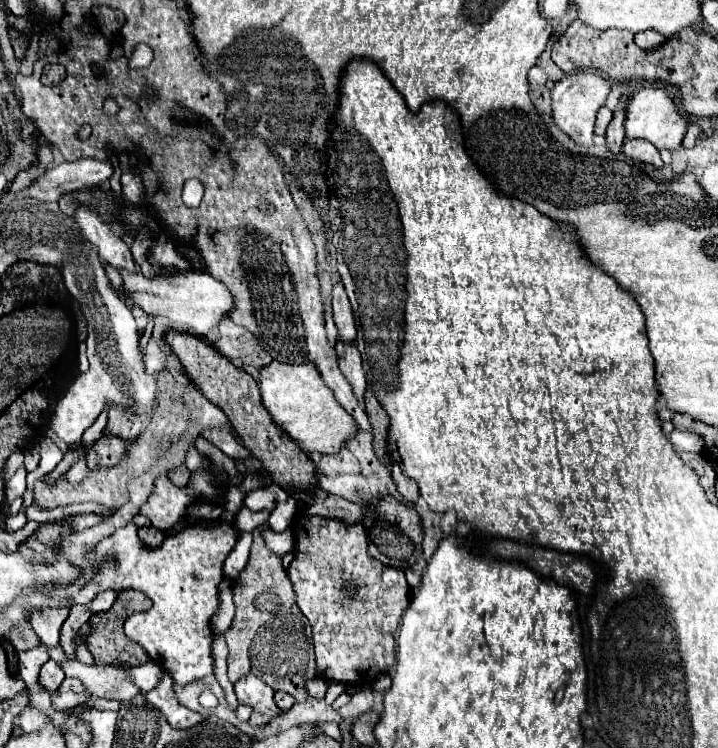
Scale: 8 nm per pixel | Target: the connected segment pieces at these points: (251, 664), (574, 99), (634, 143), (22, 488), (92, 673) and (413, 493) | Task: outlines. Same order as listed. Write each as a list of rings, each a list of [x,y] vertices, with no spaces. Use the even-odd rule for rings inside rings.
[[[254,530],[254,542],[246,568],[234,580],[234,606],[236,614],[232,626],[224,632],[228,644],[228,678],[240,680],[246,674],[254,674],[270,684],[274,690],[288,692],[296,702],[304,702],[304,682],[316,676],[314,646],[310,624],[296,606],[292,584],[284,572],[282,558],[272,554],[260,532]]]
[[[580,70],[580,72],[564,76],[552,88],[552,118],[554,118],[556,126],[564,134],[568,134],[578,146],[592,148],[594,146],[592,136],[594,136],[596,112],[604,106],[608,92],[610,92],[610,80],[602,78],[600,74],[596,74],[592,70]]]
[[[626,140],[622,152],[630,164],[646,164],[646,166],[652,166],[654,170],[662,168],[658,150],[646,140]]]
[[[18,468],[18,472],[14,474],[14,478],[6,484],[6,500],[12,502],[16,496],[22,496],[26,492],[26,468]]]
[[[60,646],[50,650],[50,658],[62,664],[66,676],[80,678],[92,696],[122,702],[132,700],[140,692],[124,672],[126,666],[86,666],[78,660],[68,660]]]
[[[394,462],[394,466],[392,466],[392,474],[394,474],[394,482],[396,482],[396,488],[398,488],[398,492],[402,494],[402,498],[404,498],[406,502],[410,502],[410,504],[416,504],[416,500],[418,500],[418,486],[414,486],[414,482],[410,482],[410,480],[402,474],[402,470],[398,468],[396,462]]]

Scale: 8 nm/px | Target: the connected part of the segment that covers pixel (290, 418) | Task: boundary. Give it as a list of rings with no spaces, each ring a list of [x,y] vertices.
[[[272,360],[268,366],[260,368],[260,390],[262,404],[268,410],[272,422],[298,442],[298,446],[306,452],[318,454],[336,454],[342,444],[356,432],[356,424],[352,416],[334,400],[332,392],[322,382],[314,364],[282,364]]]

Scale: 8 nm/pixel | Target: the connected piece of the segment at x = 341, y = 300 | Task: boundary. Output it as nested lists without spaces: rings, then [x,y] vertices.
[[[342,282],[334,284],[332,290],[332,314],[334,314],[334,322],[338,328],[338,338],[344,342],[354,342],[356,338],[356,326],[354,326],[354,316],[350,310],[350,302],[348,296],[344,292]]]

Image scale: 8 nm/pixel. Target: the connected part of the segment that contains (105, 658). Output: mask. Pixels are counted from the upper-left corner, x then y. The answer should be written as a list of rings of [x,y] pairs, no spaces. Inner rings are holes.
[[[122,590],[118,596],[116,596],[116,602],[112,604],[110,610],[106,612],[98,612],[94,614],[94,618],[90,620],[90,634],[86,638],[86,646],[88,650],[92,652],[96,664],[106,664],[106,662],[122,662],[126,666],[142,666],[146,664],[150,658],[146,654],[146,650],[142,646],[138,646],[134,640],[130,640],[126,634],[124,634],[124,620],[138,612],[136,610],[136,600],[134,598],[142,598],[142,594],[138,590]]]

